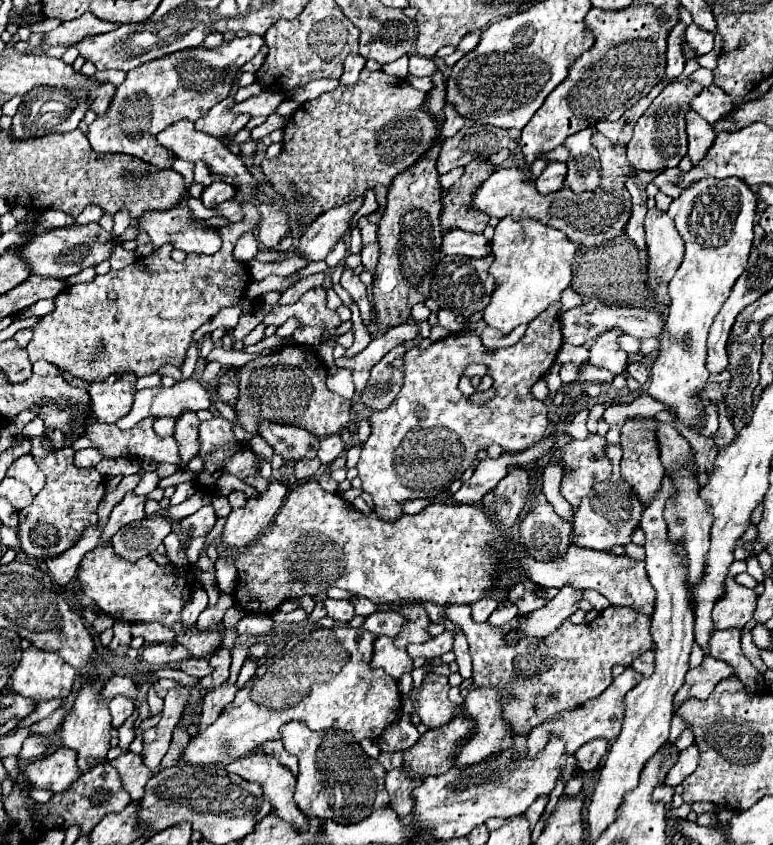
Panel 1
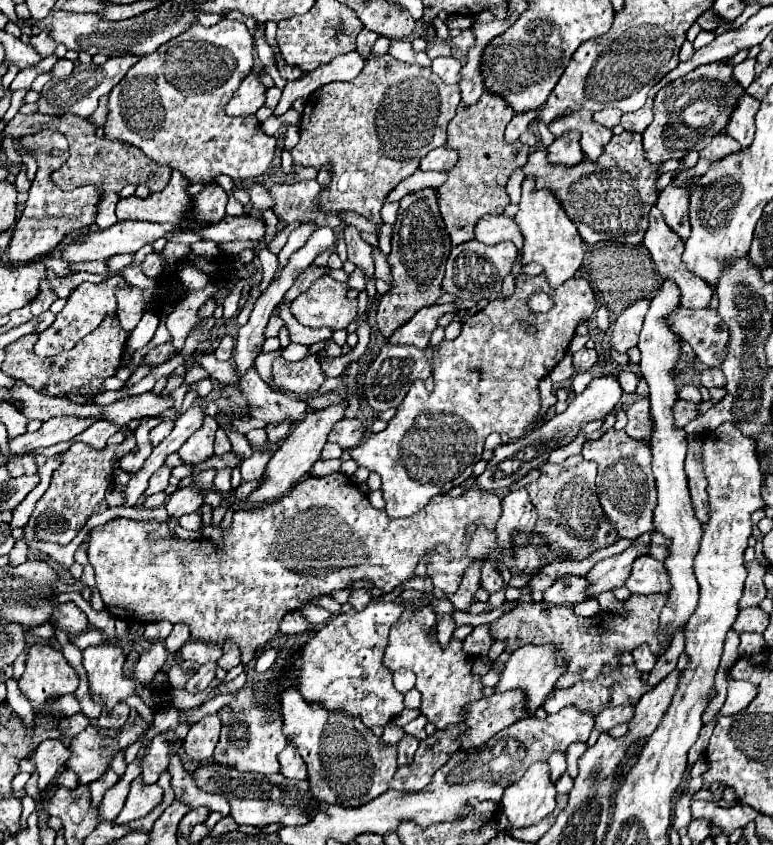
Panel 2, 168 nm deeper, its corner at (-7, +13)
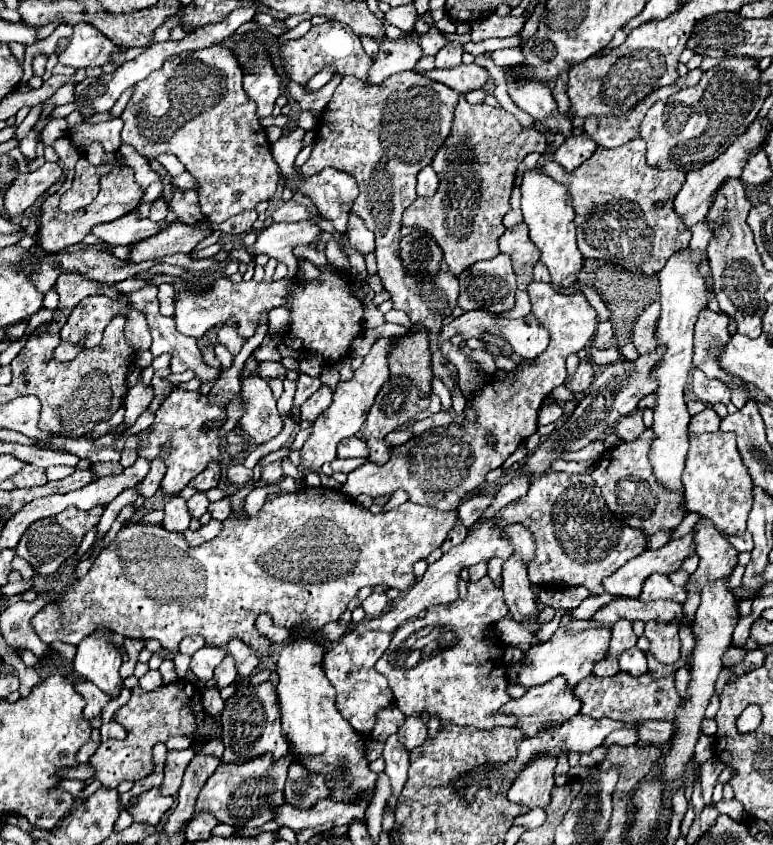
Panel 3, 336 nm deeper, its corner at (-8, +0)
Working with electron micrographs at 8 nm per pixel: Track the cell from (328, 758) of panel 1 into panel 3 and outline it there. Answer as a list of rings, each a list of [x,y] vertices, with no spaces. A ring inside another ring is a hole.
[[[296,639],[282,649],[276,669],[280,677],[276,693],[282,713],[282,733],[290,743],[294,759],[308,771],[328,779],[330,799],[348,803],[348,799],[358,799],[374,791],[378,775],[370,771],[364,737],[336,709],[336,691],[322,671],[322,657],[324,647],[312,639]]]

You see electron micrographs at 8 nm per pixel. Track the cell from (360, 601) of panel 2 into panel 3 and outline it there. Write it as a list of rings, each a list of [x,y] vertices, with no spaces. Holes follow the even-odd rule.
[[[372,593],[362,601],[362,609],[366,611],[366,617],[378,617],[388,607],[388,597],[384,593]]]

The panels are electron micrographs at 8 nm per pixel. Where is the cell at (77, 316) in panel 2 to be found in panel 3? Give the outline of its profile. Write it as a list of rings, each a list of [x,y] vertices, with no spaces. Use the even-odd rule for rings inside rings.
[[[60,341],[60,345],[54,349],[54,359],[64,363],[64,361],[72,361],[80,351],[84,351],[82,343],[70,343],[70,341]]]

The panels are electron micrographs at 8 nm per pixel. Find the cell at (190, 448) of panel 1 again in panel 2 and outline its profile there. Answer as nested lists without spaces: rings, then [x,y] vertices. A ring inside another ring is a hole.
[[[207,416],[203,426],[181,446],[181,450],[179,450],[181,462],[183,464],[197,464],[197,462],[203,462],[203,460],[211,458],[217,428],[219,428],[217,422],[211,416]]]

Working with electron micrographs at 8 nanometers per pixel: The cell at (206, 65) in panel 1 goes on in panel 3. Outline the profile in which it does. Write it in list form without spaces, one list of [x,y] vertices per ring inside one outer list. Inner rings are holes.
[[[226,45],[166,59],[158,71],[134,85],[122,121],[122,143],[132,145],[142,157],[172,153],[184,163],[200,183],[198,203],[212,223],[252,211],[276,193],[280,173],[270,153],[266,129],[256,117],[256,105],[242,89],[240,63]]]

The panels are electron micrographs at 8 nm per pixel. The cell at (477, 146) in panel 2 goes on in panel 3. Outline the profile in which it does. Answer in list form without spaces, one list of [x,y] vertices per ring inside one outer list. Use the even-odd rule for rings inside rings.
[[[460,95],[452,133],[432,161],[440,177],[438,191],[432,197],[418,197],[404,211],[402,225],[426,229],[444,251],[444,261],[452,275],[458,275],[480,259],[496,257],[500,253],[498,237],[506,231],[502,217],[510,211],[508,199],[516,169],[528,153],[544,149],[546,137],[538,129],[524,129],[516,117],[502,107],[470,105],[464,95]]]

